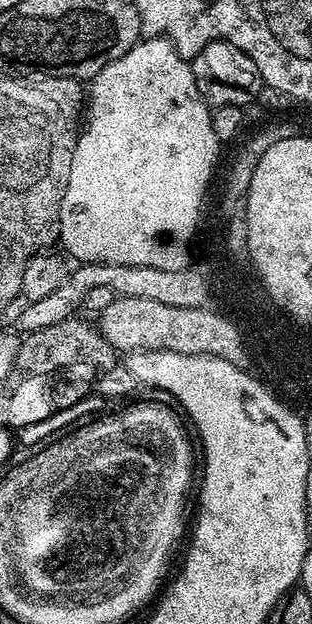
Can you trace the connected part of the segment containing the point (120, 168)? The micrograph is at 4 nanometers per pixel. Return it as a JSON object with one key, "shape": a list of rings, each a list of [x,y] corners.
{"shape":[[[149,36],[144,40],[138,41],[136,46],[132,46],[131,49],[123,56],[119,56],[114,62],[108,62],[100,72],[91,80],[90,88],[87,90],[87,113],[83,118],[83,125],[80,127],[77,143],[75,144],[75,156],[71,160],[71,180],[67,180],[67,192],[63,196],[63,204],[61,205],[61,220],[59,223],[59,242],[60,245],[65,245],[64,253],[68,255],[70,259],[78,258],[78,263],[84,264],[86,262],[110,262],[116,266],[147,266],[150,262],[153,262],[153,266],[181,266],[181,262],[185,262],[185,238],[189,238],[189,230],[193,230],[193,221],[197,219],[197,198],[201,198],[201,190],[208,190],[211,188],[213,173],[217,170],[217,157],[221,154],[221,146],[223,146],[222,139],[217,137],[215,128],[213,127],[214,115],[209,114],[209,110],[205,107],[205,102],[201,99],[201,90],[197,87],[197,78],[193,75],[193,70],[188,61],[182,58],[181,54],[173,46],[173,43],[164,36]]]}

